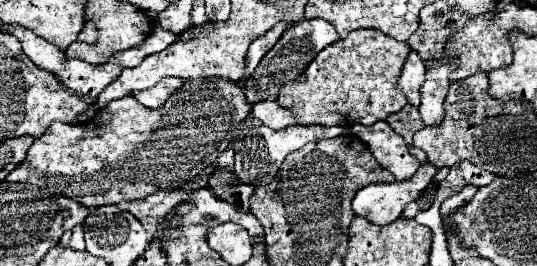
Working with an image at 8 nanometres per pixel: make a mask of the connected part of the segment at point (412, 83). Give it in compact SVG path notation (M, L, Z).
M411 50L401 76L399 76L399 88L403 94L407 94L409 104L415 108L421 104L421 92L419 86L425 82L425 65L418 52Z

